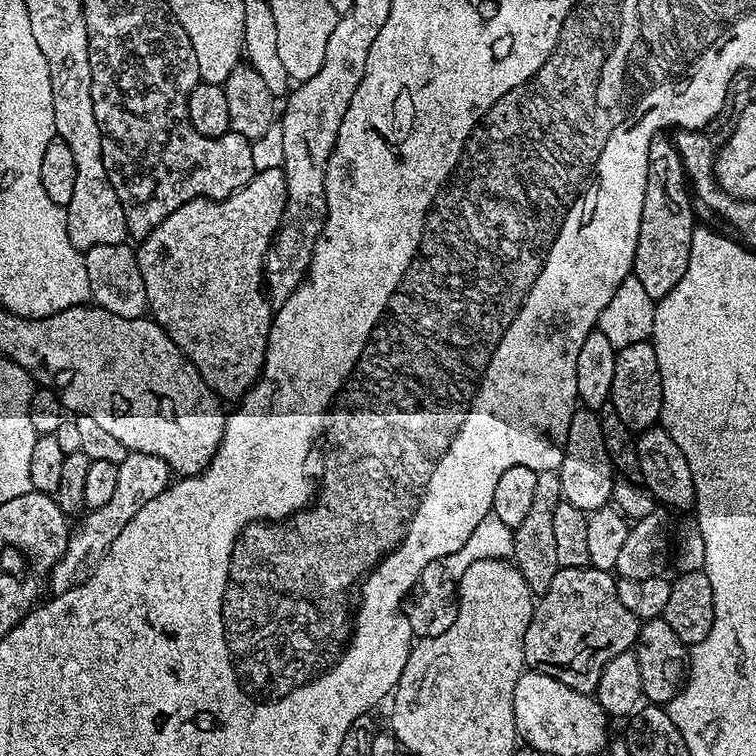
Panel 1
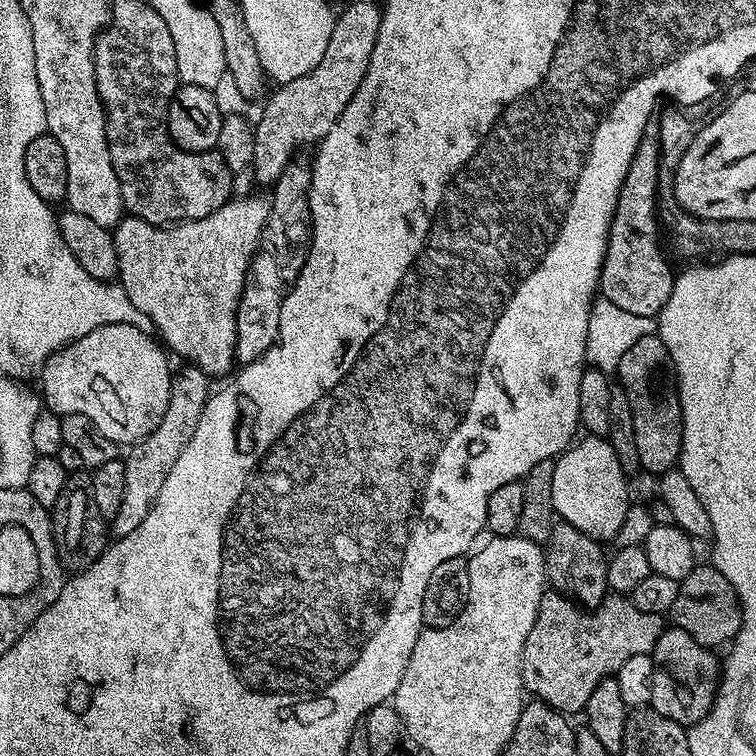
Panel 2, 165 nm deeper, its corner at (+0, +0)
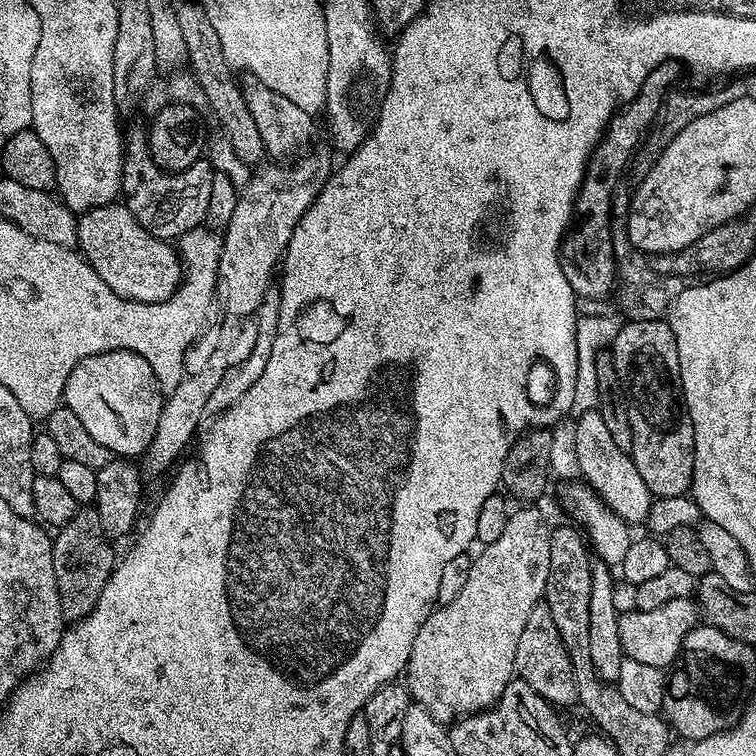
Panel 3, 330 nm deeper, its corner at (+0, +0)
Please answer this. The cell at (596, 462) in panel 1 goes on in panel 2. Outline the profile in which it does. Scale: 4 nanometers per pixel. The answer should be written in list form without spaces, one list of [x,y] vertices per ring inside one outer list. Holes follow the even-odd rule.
[[[589,434],[584,438],[577,439],[555,459],[552,505],[563,523],[582,530],[582,534],[595,540],[612,542],[626,522],[630,480],[619,466],[614,446],[607,438]]]

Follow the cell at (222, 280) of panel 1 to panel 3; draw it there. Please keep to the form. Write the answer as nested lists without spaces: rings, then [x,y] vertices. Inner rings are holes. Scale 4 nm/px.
[[[113,202],[83,213],[76,222],[76,243],[98,278],[123,300],[157,304],[169,300],[182,279],[179,252],[169,241],[151,236],[123,203]]]

